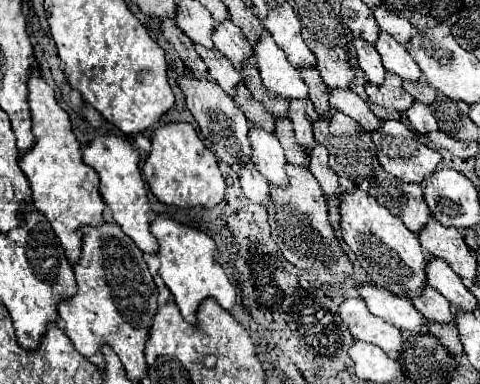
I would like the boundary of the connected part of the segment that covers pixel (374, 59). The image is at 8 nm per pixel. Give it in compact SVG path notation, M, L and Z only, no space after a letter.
M354 37L354 49L356 49L358 67L364 71L366 79L370 83L382 83L386 69L382 67L382 59L378 51L374 51L374 45L366 43L362 37Z

